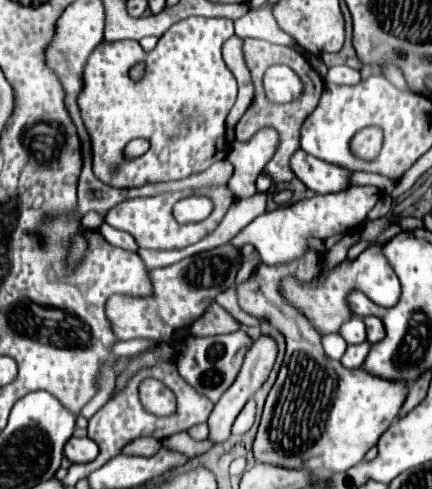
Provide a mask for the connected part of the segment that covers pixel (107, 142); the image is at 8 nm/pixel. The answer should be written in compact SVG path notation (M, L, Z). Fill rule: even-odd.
M185 18L173 24L151 52L145 52L139 42L119 40L101 42L85 66L85 90L77 98L85 128L93 144L93 174L111 186L133 188L153 182L181 180L209 168L213 162L227 157L229 146L225 136L225 118L237 98L237 82L221 58L221 46L233 36L233 22L225 18ZM143 62L145 72L141 82L129 76L131 66ZM133 138L147 138L151 148L139 158L125 158L123 148ZM117 166L117 172L111 168Z

